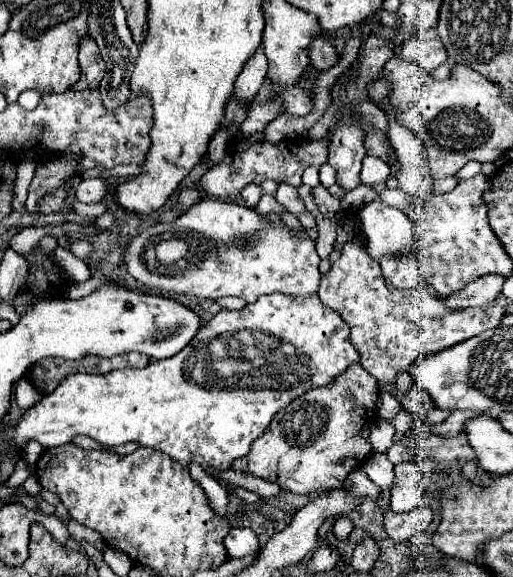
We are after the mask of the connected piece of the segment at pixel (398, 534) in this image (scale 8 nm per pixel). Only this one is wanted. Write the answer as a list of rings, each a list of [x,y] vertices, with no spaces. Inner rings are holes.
[[[381,491],[379,499],[375,503],[383,509],[385,531],[395,543],[407,541],[415,533],[429,527],[431,521],[433,521],[433,511],[431,511],[431,507],[427,503],[421,503],[419,507],[415,507],[409,513],[393,513],[389,509],[389,491]]]

